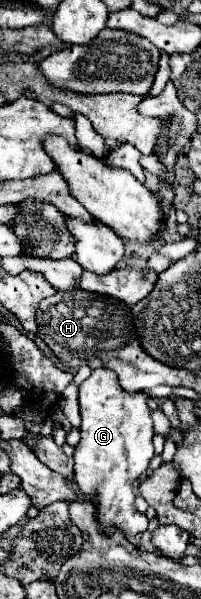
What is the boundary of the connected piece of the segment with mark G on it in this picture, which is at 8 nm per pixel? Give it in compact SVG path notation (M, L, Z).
M108 368L92 370L92 374L80 384L80 416L82 416L80 434L82 438L74 452L74 480L78 482L82 492L96 496L98 518L100 518L100 524L108 532L114 532L114 528L120 528L124 534L138 534L148 528L148 518L138 516L134 510L134 492L132 492L132 482L148 470L148 462L154 456L152 410L148 408L148 400L150 396L146 392L134 392L134 394L124 392L118 384L116 372Z

